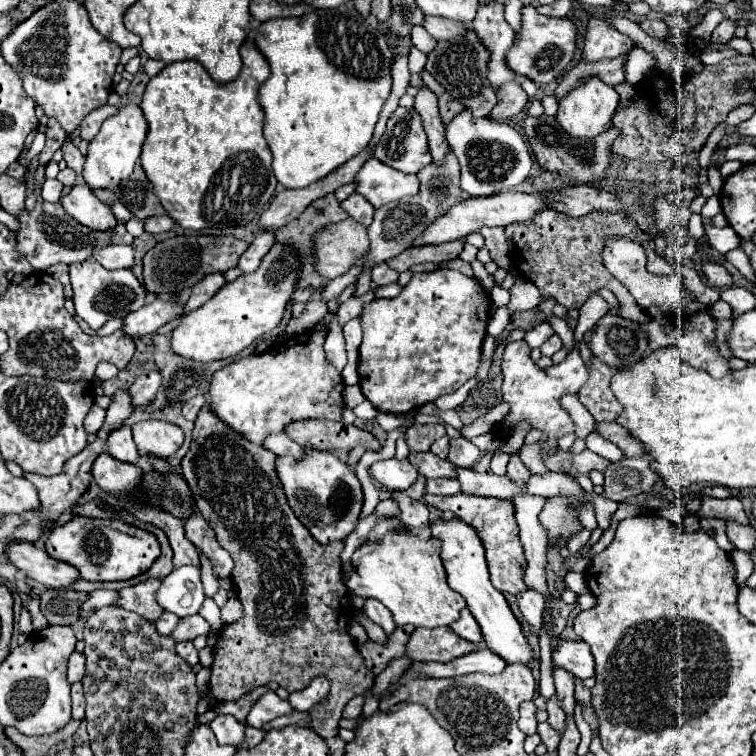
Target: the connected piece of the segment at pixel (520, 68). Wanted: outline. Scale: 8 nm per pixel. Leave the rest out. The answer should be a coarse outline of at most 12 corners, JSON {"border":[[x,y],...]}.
{"border":[[521,9],[507,67],[537,85],[571,63],[577,29],[567,17]]}

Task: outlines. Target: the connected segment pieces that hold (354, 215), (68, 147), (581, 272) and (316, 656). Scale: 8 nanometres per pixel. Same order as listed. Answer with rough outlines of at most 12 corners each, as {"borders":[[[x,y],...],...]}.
{"borders":[[[349,195],[341,201],[351,219],[371,225],[373,205],[363,195]],[[63,143],[63,159],[77,175],[83,171],[81,151],[71,143]],[[555,209],[505,235],[513,267],[543,301],[579,309],[608,288],[621,317],[649,319],[601,259],[631,217]],[[199,411],[181,471],[235,561],[217,701],[273,679],[331,691],[335,737],[373,687],[343,541],[293,515],[275,455]]]}

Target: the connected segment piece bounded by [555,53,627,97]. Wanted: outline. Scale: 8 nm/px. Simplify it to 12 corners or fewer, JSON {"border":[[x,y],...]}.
{"border":[[627,53],[617,59],[581,60],[555,91],[561,97],[579,79],[601,75],[611,85],[625,81]]}

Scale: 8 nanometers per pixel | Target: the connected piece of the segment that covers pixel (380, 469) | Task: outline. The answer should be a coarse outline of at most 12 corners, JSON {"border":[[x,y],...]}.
{"border":[[409,459],[371,465],[371,475],[385,489],[403,491],[417,481]]}

